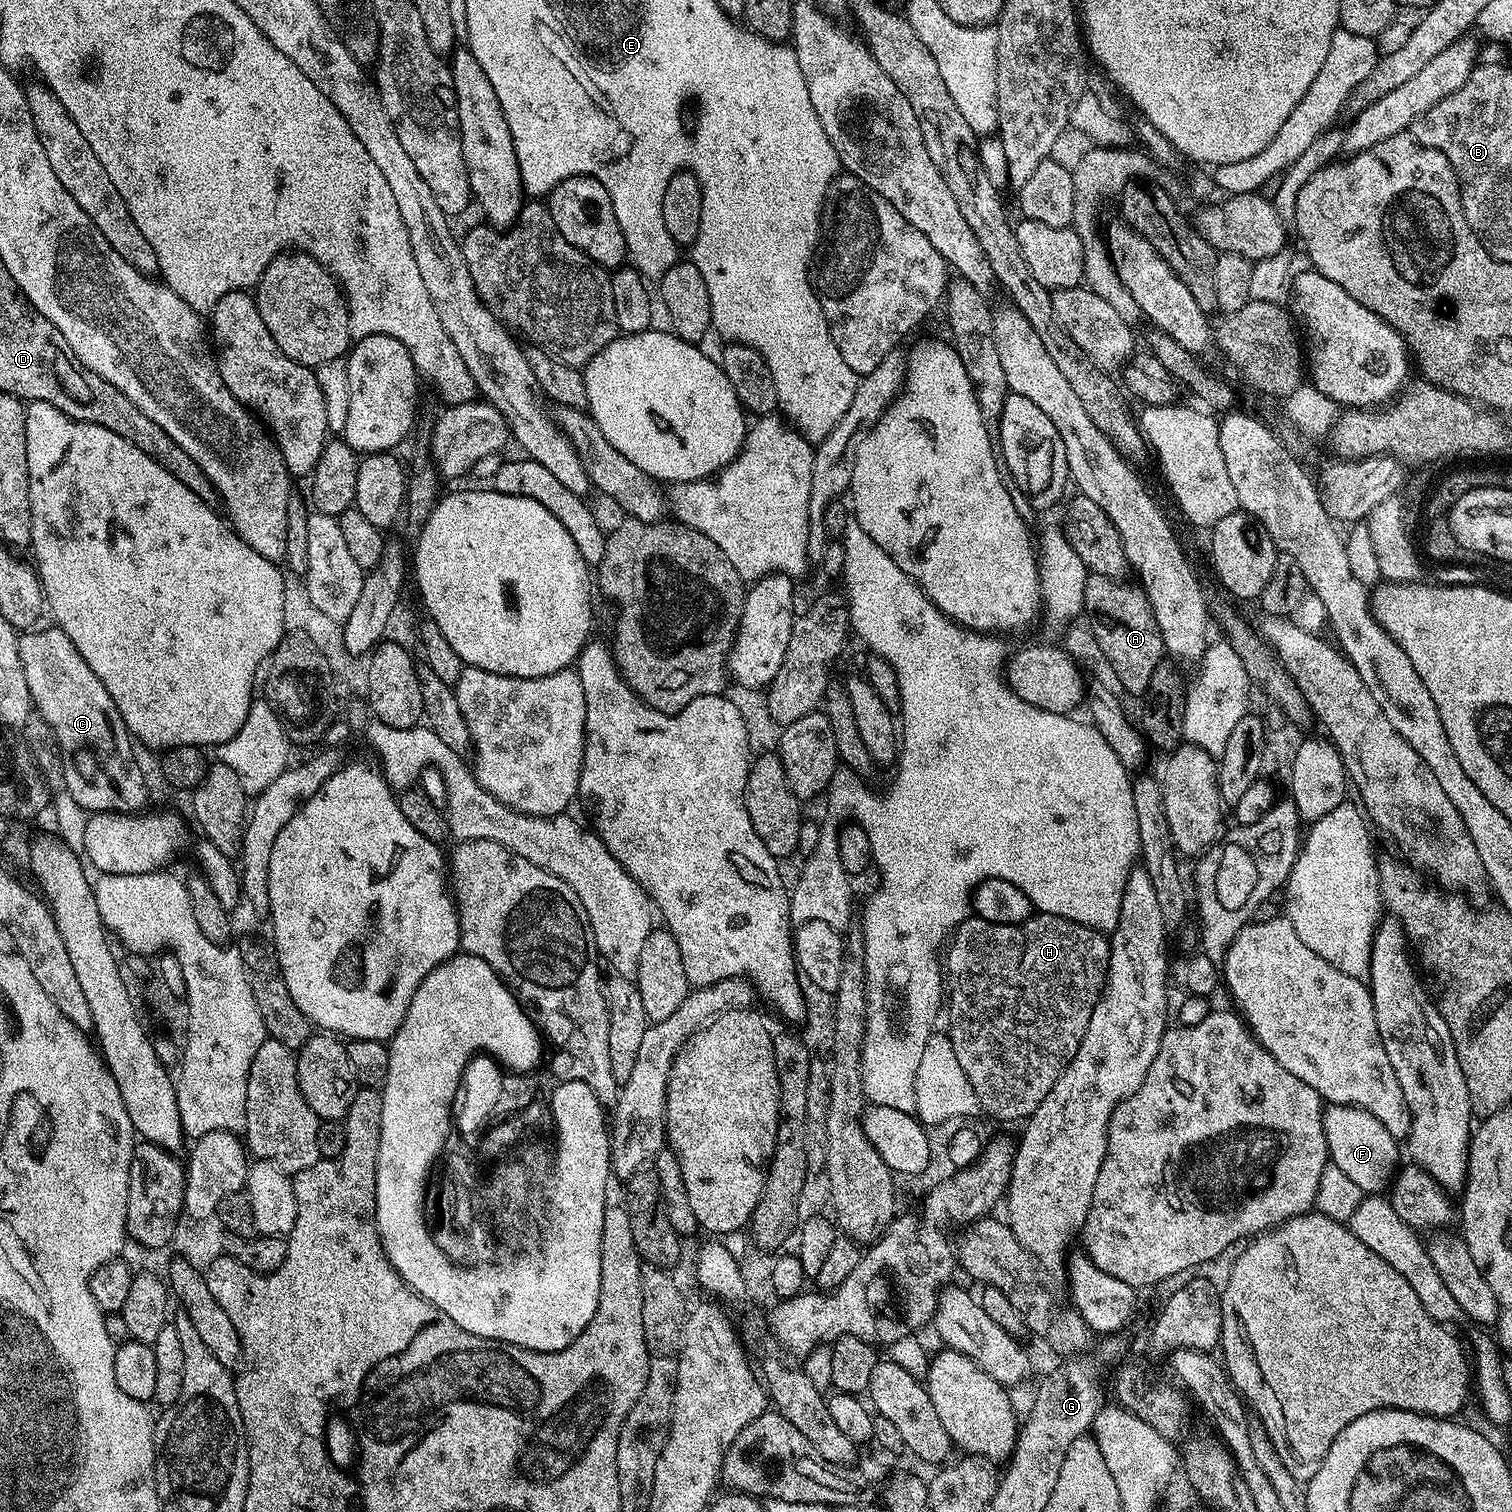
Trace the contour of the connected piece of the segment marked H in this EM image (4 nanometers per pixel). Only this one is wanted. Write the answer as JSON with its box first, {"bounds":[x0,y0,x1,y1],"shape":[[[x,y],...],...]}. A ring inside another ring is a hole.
{"bounds":[946,914,1110,1122],"shape":[[[972,914],[954,930],[954,935],[946,948],[946,1016],[948,1012],[946,1035],[954,1046],[954,1055],[957,1056],[958,1063],[962,1066],[962,1074],[966,1074],[980,1107],[985,1113],[988,1111],[996,1120],[1024,1122],[1034,1114],[1034,1110],[1038,1110],[1042,1098],[1046,1098],[1046,1094],[1050,1094],[1054,1082],[1058,1082],[1058,1078],[1074,1058],[1074,1054],[1086,1034],[1086,1026],[1090,1026],[1090,1014],[1094,1014],[1094,1006],[1100,1000],[1100,993],[1104,990],[1104,982],[1108,978],[1108,959],[1110,958],[1108,941],[1109,937],[1105,933],[1076,924],[1073,920],[1043,914],[1034,914],[1021,924],[995,924],[986,922],[981,916]]]}

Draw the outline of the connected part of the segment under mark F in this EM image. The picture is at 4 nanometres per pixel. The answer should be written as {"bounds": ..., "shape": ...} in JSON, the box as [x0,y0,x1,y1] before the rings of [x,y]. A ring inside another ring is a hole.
{"bounds":[1323,1104,1399,1194],"shape":[[[1347,1104],[1327,1105],[1323,1132],[1326,1134],[1330,1162],[1348,1175],[1364,1194],[1380,1194],[1389,1187],[1398,1164],[1399,1141],[1378,1118],[1369,1111]]]}

